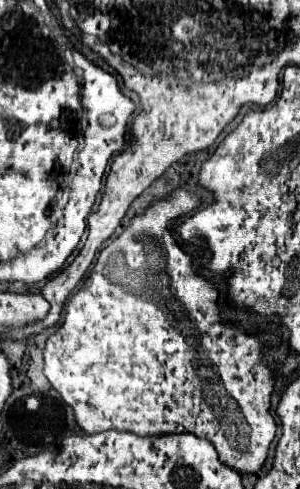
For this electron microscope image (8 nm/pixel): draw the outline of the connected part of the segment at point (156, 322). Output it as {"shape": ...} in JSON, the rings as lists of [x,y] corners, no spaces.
{"shape":[[[177,190],[161,202],[153,202],[145,214],[135,216],[123,234],[101,250],[85,284],[69,300],[63,324],[47,340],[43,352],[45,376],[61,398],[71,404],[77,424],[87,434],[105,430],[133,432],[137,436],[189,432],[209,440],[217,448],[219,460],[229,468],[259,472],[275,438],[275,422],[269,414],[273,374],[261,362],[261,346],[263,340],[277,344],[279,332],[255,336],[227,322],[215,304],[215,288],[197,274],[191,256],[175,244],[173,234],[165,232],[171,222],[197,208],[197,204],[195,196]]]}

